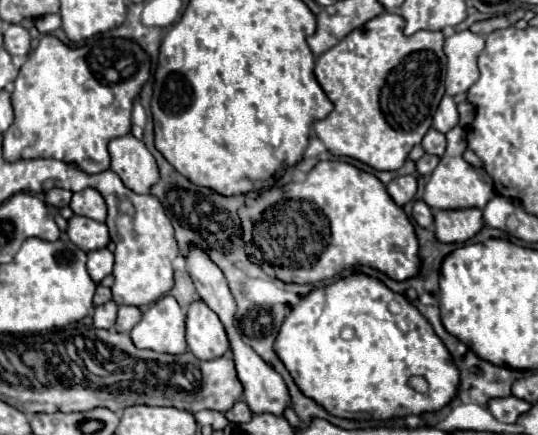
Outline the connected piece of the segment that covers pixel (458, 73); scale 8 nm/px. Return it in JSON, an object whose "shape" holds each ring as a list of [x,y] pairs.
{"shape":[[[459,31],[445,41],[447,55],[447,95],[465,93],[479,77],[477,59],[485,47],[485,37],[467,31]]]}

